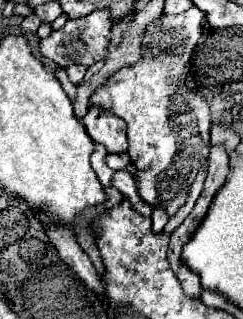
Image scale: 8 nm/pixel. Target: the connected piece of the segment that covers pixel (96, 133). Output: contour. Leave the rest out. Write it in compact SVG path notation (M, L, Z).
M90 106L88 114L82 118L82 122L84 122L90 138L94 142L104 144L108 152L114 152L114 154L124 154L126 152L128 140L126 140L124 120Z

